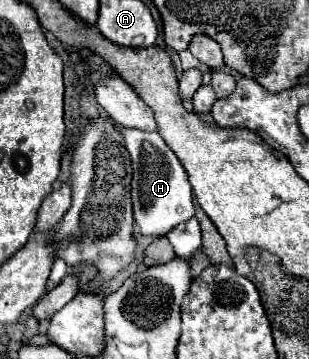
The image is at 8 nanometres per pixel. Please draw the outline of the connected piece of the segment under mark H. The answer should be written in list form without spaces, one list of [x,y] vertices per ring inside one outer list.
[[[117,123],[113,125],[123,135],[125,147],[131,155],[131,167],[133,167],[131,199],[133,199],[135,223],[143,235],[163,237],[177,223],[185,223],[185,219],[191,219],[195,213],[193,191],[187,181],[187,171],[183,169],[177,155],[169,149],[169,145],[163,141],[163,137],[157,131],[147,133],[139,129],[127,129]]]

